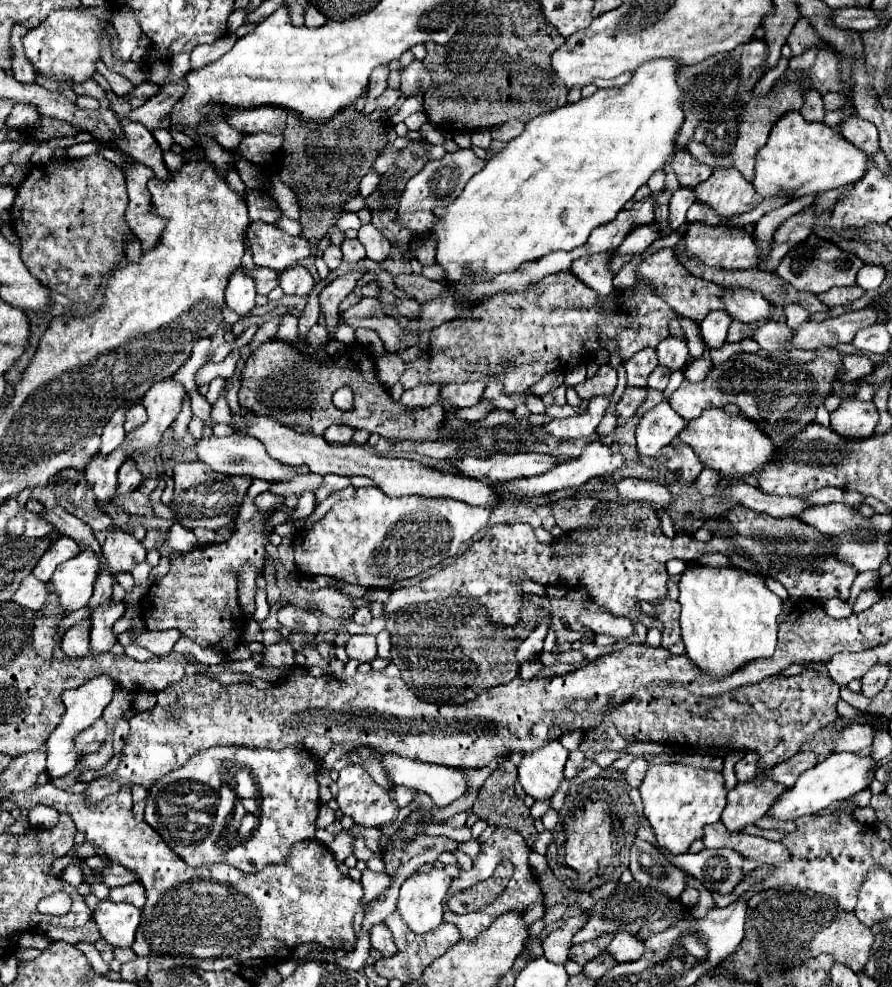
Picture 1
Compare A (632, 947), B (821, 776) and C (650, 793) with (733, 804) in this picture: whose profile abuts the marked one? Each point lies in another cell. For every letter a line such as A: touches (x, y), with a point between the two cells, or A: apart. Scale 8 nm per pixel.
A: apart
B: touches (775, 801)
C: touches (725, 805)

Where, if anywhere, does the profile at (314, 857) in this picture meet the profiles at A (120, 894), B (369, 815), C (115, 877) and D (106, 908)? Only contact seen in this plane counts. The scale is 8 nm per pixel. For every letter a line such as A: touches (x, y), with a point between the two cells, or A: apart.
A: touches (145, 893)
B: apart
C: touches (127, 869)
D: touches (136, 929)

